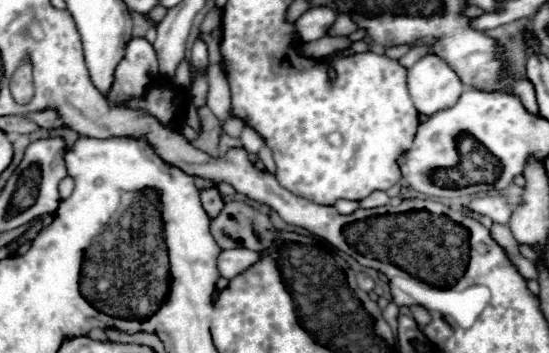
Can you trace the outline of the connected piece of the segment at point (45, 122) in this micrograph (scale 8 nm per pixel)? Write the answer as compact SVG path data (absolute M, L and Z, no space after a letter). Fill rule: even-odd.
M29 113L27 119L39 123L41 127L59 127L59 117L53 121L53 115L51 113Z

